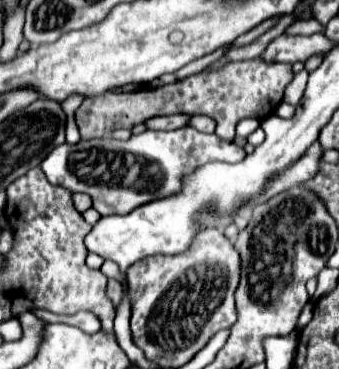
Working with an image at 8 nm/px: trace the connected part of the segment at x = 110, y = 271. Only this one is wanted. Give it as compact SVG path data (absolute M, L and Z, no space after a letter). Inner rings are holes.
M104 261L104 265L100 267L100 271L102 271L106 277L112 277L112 279L116 279L116 281L120 281L120 283L124 283L124 281L126 281L126 277L124 277L124 275L120 275L118 265L114 265L112 261Z

